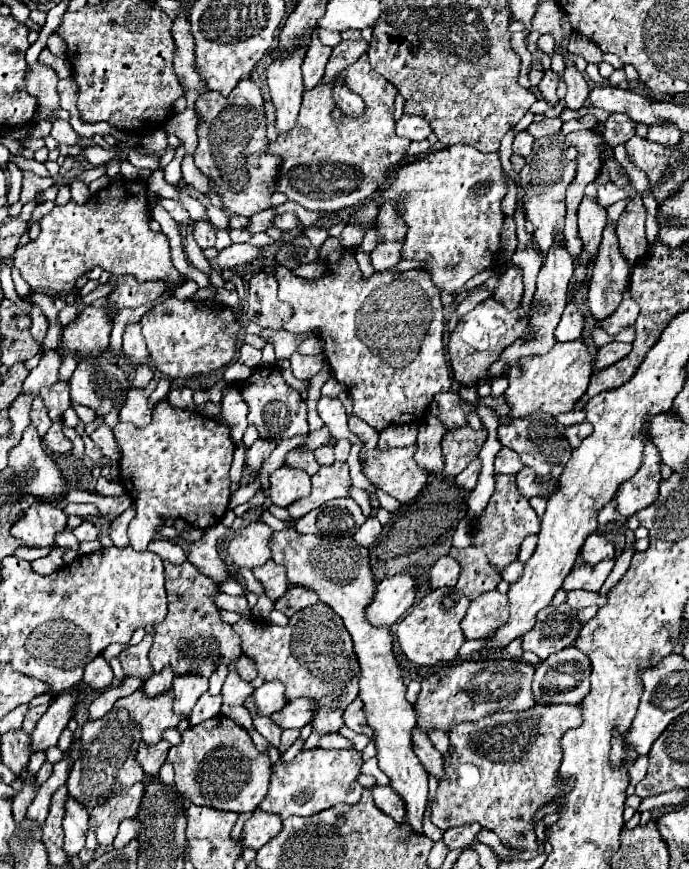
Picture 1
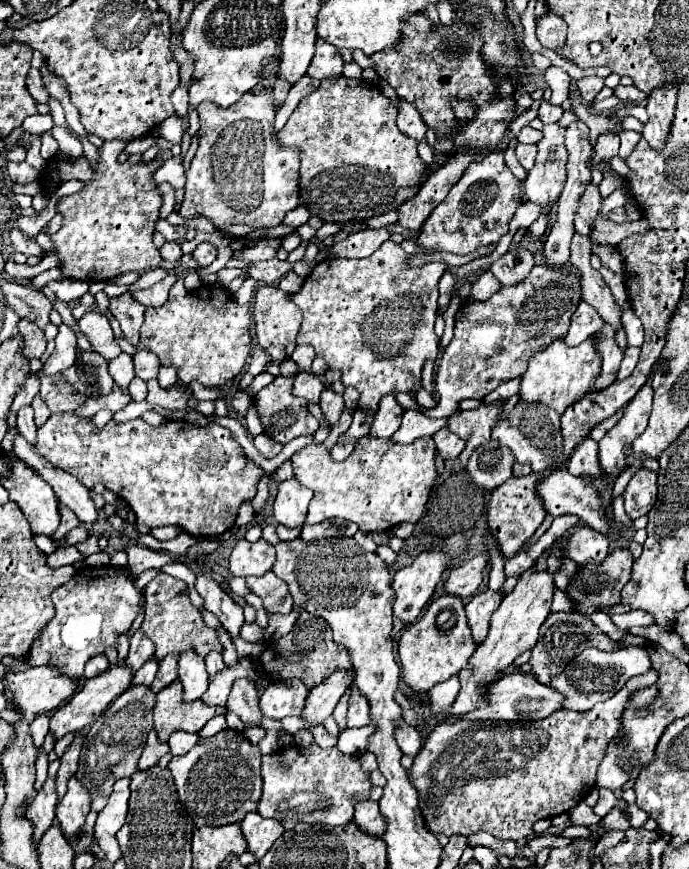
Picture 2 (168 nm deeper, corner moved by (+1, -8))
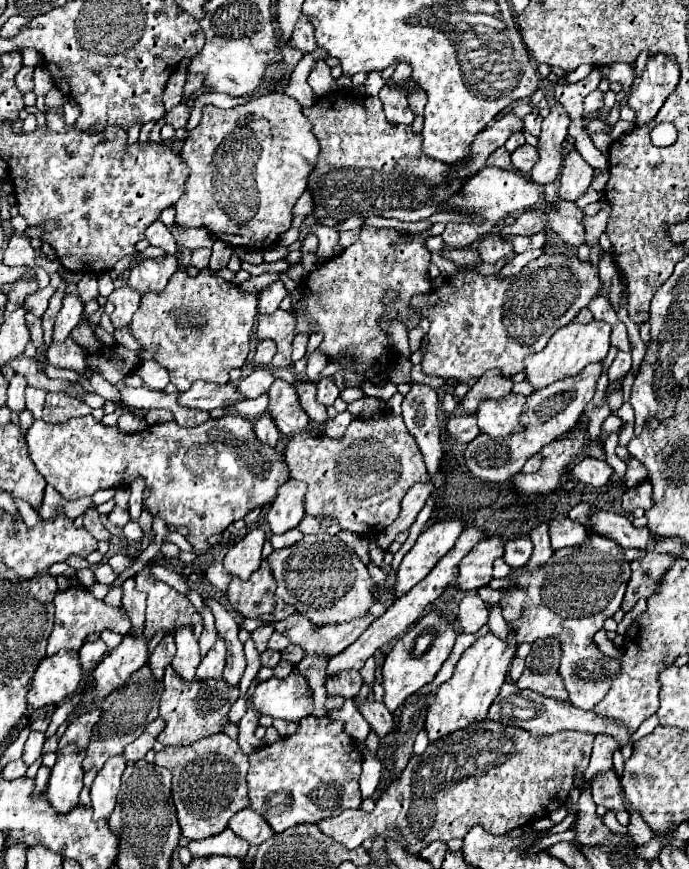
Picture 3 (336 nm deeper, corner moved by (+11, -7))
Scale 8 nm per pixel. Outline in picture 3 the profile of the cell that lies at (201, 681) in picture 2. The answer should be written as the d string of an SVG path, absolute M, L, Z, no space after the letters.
M182 627L182 631L178 631L178 635L174 635L174 639L176 639L178 651L172 659L172 667L184 681L190 681L190 679L194 679L196 667L200 665L198 641L194 639L190 627Z

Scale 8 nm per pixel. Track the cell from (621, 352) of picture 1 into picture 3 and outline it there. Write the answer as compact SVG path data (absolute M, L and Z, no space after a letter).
M618 351L614 363L608 369L608 379L610 381L616 381L616 379L624 377L630 371L630 367L632 367L632 357L626 351Z

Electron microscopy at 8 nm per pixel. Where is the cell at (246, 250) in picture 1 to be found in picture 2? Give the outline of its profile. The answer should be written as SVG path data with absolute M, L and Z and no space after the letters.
M274 258L266 262L254 262L248 270L248 276L260 280L266 286L276 286L290 268L292 268L290 262L280 262L278 258Z

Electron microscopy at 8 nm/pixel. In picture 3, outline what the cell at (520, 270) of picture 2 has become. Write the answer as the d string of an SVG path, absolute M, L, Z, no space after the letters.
M486 237L478 243L478 253L480 253L480 259L494 265L498 263L500 259L506 259L506 257L512 257L514 255L514 249L510 243L506 243L502 237Z

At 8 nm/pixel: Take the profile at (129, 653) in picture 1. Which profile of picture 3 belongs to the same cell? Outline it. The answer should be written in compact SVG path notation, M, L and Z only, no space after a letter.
M126 579L126 581L122 583L122 605L126 607L128 617L130 617L130 623L132 623L132 633L130 633L130 637L134 637L134 639L142 637L146 595L142 595L140 591L136 591L134 579Z

